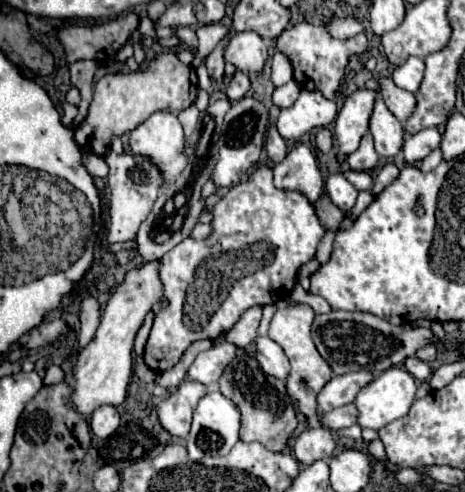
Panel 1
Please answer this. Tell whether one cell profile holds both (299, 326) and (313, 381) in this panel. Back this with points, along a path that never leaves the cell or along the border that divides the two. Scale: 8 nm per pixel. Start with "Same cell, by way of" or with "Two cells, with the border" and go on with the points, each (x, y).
Same cell, by way of (307, 354)

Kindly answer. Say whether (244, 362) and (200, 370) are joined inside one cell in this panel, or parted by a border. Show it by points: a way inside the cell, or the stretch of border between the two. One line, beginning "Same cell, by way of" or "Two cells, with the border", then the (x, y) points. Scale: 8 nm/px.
Two cells, with the border (217, 385), (219, 383), (221, 375), (224, 373), (224, 370), (228, 367), (228, 364), (232, 362), (232, 360), (236, 357), (237, 347)

